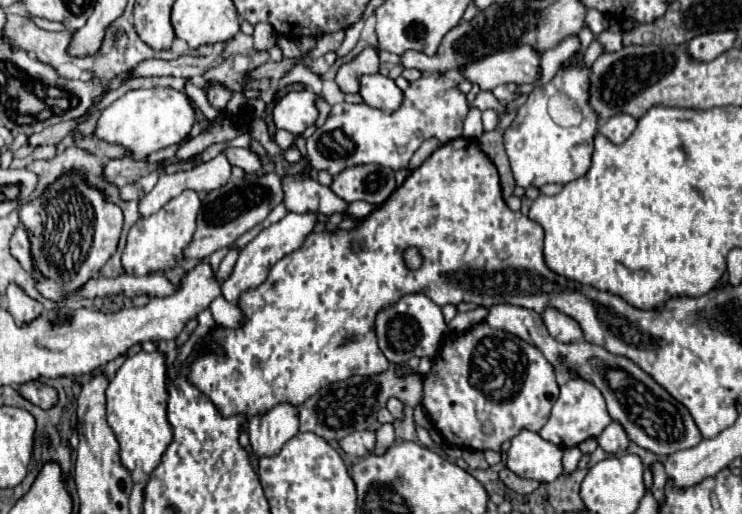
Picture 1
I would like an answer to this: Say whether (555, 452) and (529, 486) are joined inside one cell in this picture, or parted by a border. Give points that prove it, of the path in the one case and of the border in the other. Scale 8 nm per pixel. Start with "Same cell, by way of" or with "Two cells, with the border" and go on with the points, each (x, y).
Two cells, with the border (503, 465), (508, 467), (509, 471), (514, 472), (516, 476), (535, 480), (540, 484)

